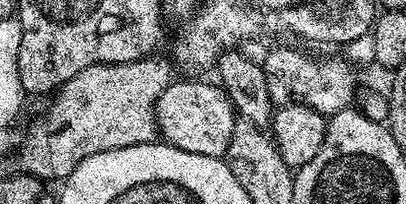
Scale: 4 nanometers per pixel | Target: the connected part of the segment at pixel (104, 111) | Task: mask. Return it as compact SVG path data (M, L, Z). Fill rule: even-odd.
M145 57L129 63L95 63L82 69L82 73L70 77L70 81L59 88L55 96L57 99L45 109L44 116L29 129L28 140L21 147L19 144L20 156L16 163L20 167L17 168L41 181L63 181L74 173L74 169L78 169L78 165L82 165L82 161L86 161L86 157L94 157L94 153L106 153L110 149L126 149L130 145L153 142L158 135L156 102L174 81L173 64L156 58Z

